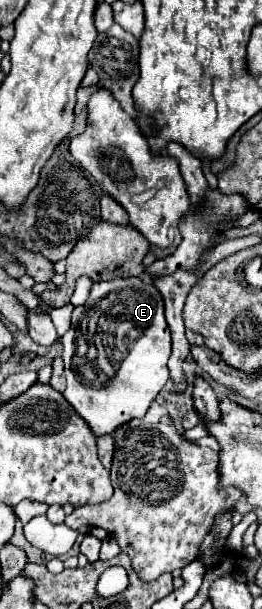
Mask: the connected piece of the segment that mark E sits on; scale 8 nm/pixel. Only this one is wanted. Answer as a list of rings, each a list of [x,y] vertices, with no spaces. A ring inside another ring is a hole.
[[[114,279],[106,283],[94,283],[84,305],[72,311],[72,325],[62,337],[64,365],[66,365],[66,401],[86,421],[96,437],[112,435],[118,427],[130,419],[144,417],[150,403],[156,399],[164,383],[168,381],[168,357],[170,357],[170,331],[164,319],[164,301],[160,291],[146,279]]]

